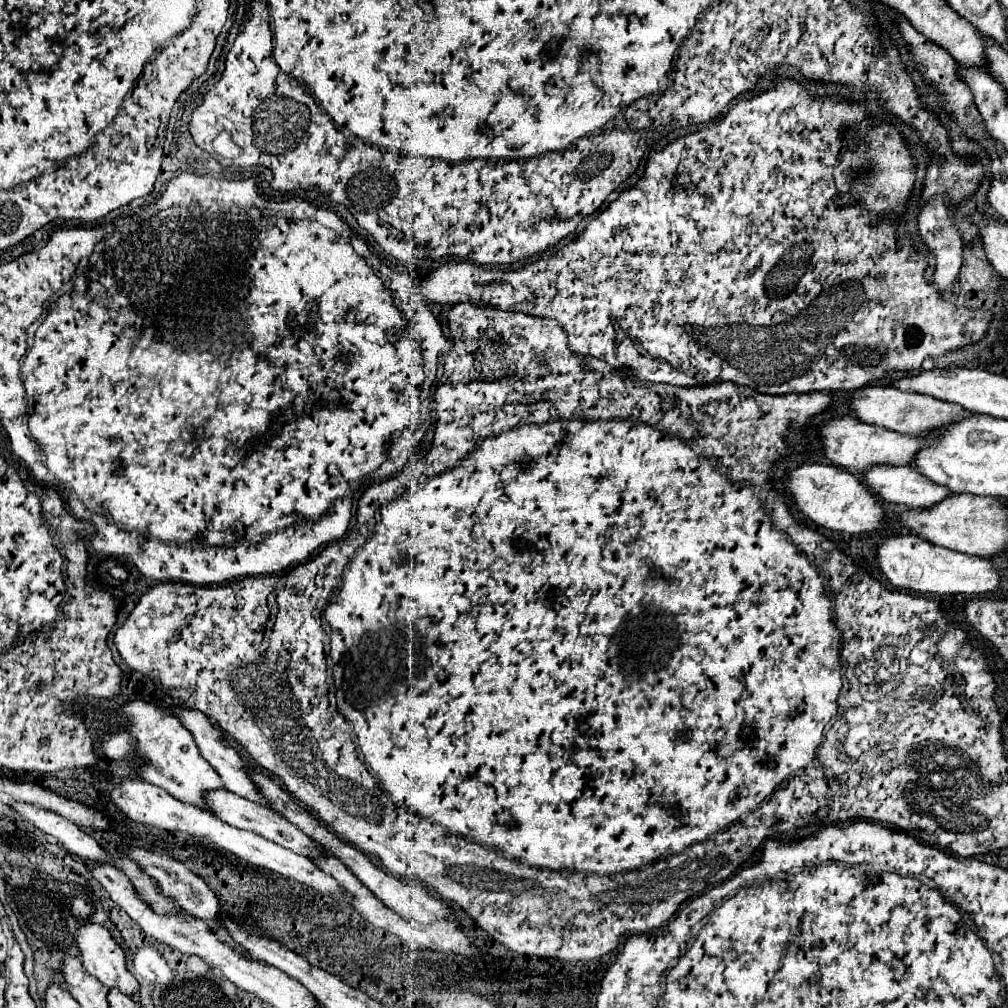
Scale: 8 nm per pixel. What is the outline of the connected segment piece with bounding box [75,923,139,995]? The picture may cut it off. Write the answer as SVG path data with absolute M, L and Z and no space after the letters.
M81 925L75 933L75 943L81 951L81 961L87 973L97 977L107 987L117 987L131 995L137 993L139 985L125 967L125 953L103 925Z

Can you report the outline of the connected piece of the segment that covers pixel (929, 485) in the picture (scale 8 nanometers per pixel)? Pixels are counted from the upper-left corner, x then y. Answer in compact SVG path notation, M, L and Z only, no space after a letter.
M877 465L863 473L863 483L879 499L905 505L907 509L931 509L951 495L951 489L933 483L915 467Z

